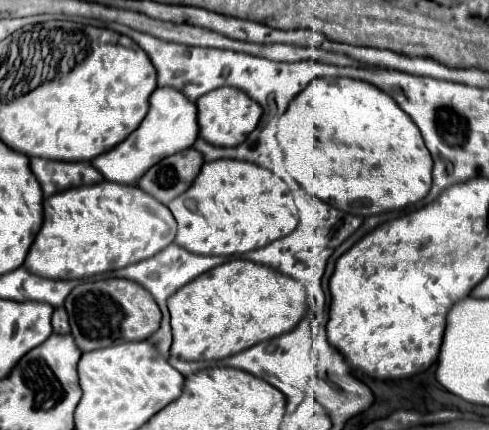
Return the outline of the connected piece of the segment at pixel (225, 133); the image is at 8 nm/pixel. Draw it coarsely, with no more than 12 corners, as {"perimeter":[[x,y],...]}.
{"perimeter":[[237,88],[197,100],[199,136],[239,146],[261,106]]}

